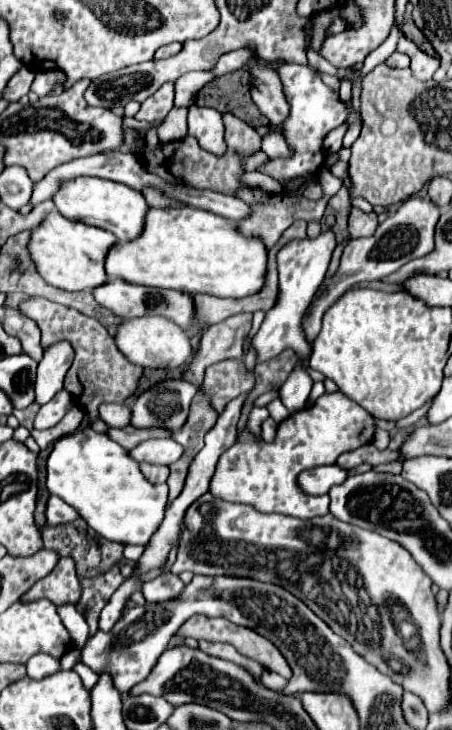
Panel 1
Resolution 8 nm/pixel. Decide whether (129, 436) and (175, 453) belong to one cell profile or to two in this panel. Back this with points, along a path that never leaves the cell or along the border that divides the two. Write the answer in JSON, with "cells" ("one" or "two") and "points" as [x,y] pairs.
{"cells":"two","points":[[129,452],[132,449],[134,449],[134,447],[137,447],[138,445],[141,445],[144,441],[149,441],[150,439],[172,438]]}

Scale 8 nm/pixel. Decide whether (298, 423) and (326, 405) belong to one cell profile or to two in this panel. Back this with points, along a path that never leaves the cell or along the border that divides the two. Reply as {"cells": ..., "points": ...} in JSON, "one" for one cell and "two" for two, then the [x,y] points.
{"cells":"one","points":[[300,420],[327,423],[332,413]]}

